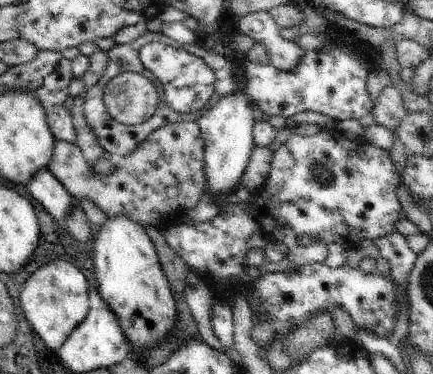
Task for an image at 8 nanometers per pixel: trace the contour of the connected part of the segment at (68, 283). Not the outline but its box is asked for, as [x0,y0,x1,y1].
[20,260,89,348]

